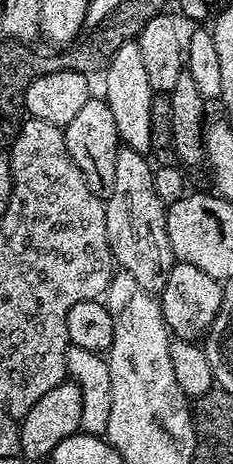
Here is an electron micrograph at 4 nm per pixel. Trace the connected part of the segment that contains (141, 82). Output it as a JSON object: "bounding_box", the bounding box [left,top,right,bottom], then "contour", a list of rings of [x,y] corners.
{"bounding_box":[103,40,155,154],"contour":[[[136,40],[125,42],[123,47],[119,47],[110,65],[105,68],[103,78],[105,78],[103,99],[107,107],[111,107],[111,115],[115,118],[120,144],[131,151],[148,154],[153,149],[151,115],[155,104],[155,94],[147,79],[147,70],[143,68],[143,55],[139,55]]]}

